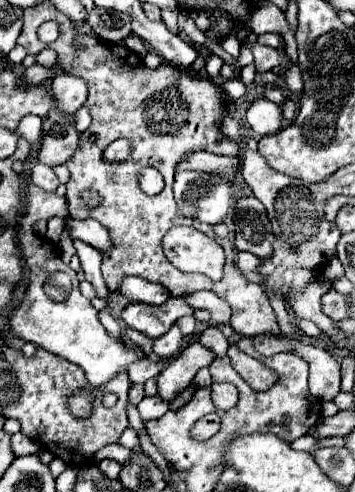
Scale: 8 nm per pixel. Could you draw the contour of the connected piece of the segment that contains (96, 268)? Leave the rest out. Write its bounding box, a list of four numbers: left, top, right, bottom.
[74,241,110,299]

